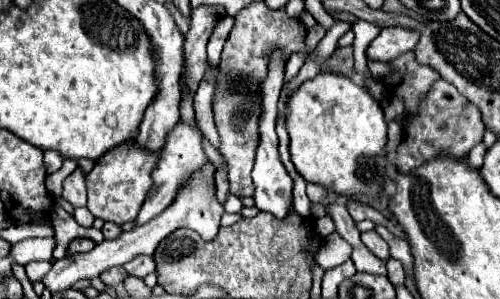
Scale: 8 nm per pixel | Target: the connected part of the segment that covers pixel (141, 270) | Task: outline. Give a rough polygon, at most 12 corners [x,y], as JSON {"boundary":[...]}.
{"boundary":[[137,256],[125,264],[131,276],[145,278],[155,272],[149,256]]}

